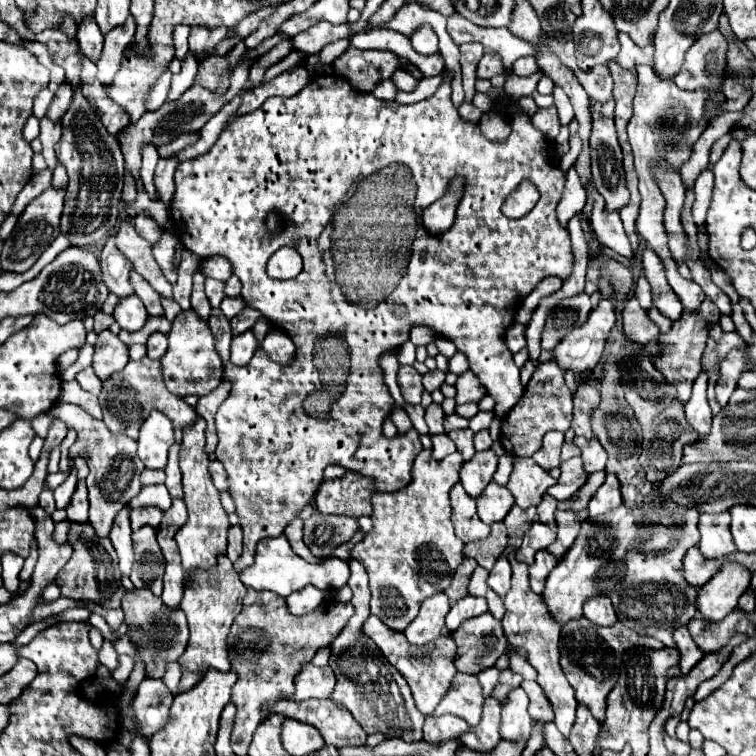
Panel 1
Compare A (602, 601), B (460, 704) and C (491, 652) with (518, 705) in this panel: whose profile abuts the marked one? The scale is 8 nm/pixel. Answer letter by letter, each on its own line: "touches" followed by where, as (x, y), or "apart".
A: apart
B: apart
C: apart

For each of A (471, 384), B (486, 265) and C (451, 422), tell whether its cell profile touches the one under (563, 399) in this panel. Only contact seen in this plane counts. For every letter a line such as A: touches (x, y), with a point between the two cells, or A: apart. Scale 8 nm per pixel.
A: apart
B: touches (515, 404)
C: apart

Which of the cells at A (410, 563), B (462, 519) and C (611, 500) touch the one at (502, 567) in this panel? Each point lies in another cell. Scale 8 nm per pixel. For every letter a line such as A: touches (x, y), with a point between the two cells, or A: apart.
A: apart
B: apart
C: apart

